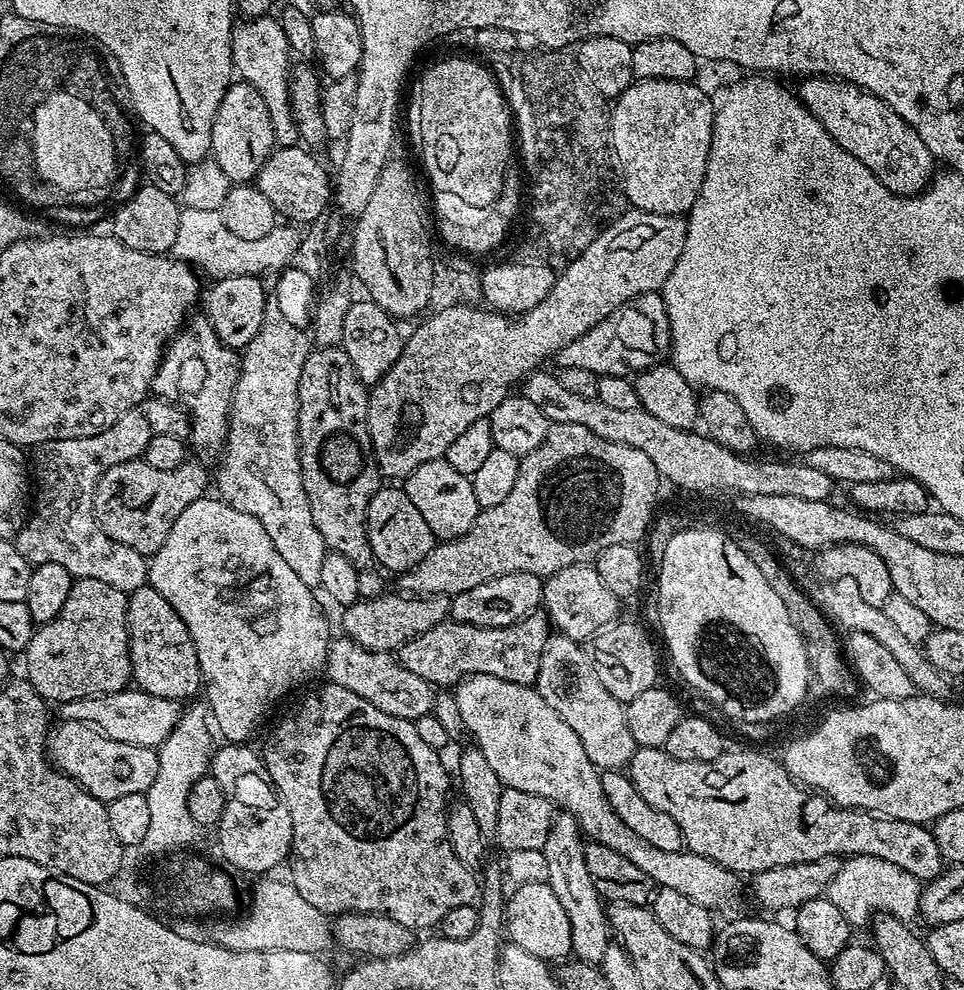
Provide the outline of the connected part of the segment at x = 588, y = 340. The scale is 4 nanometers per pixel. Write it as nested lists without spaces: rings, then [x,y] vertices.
[[[647,292],[634,298],[629,304],[618,306],[614,314],[602,318],[598,326],[590,326],[582,338],[574,338],[554,360],[560,368],[574,366],[590,370],[598,378],[601,376],[626,376],[639,374],[669,359],[672,350],[670,318],[666,314],[666,302],[660,292]]]

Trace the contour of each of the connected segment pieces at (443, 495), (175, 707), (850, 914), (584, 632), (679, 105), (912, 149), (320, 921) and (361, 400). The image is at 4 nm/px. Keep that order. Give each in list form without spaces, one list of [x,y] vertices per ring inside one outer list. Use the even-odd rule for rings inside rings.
[[[443,458],[418,466],[418,470],[414,470],[403,481],[402,487],[410,502],[418,506],[422,518],[426,518],[426,526],[430,526],[437,541],[456,540],[464,536],[466,530],[474,526],[480,513],[481,508],[478,506],[478,498],[474,498],[471,479],[458,474],[458,470],[454,470],[454,466],[450,466]]]
[[[129,686],[123,692],[106,694],[105,696],[87,696],[77,700],[65,700],[59,705],[60,720],[86,722],[93,728],[106,734],[114,742],[130,742],[130,746],[146,746],[159,749],[166,738],[180,721],[182,704],[179,700],[158,698],[154,694],[141,692],[135,686]]]
[[[849,856],[841,863],[838,874],[834,874],[826,895],[830,902],[834,902],[834,906],[838,906],[838,910],[842,910],[842,914],[846,914],[846,918],[853,926],[867,925],[878,912],[885,912],[908,922],[911,921],[911,916],[915,917],[920,911],[921,887],[921,881],[906,874],[902,866],[894,866],[894,862],[886,862],[873,856]]]
[[[592,562],[566,566],[544,580],[543,609],[555,631],[571,640],[591,641],[599,632],[617,623],[621,619],[620,604],[621,597],[616,596],[614,590],[609,590],[606,582],[602,582]]]
[[[636,80],[621,96],[615,97],[610,108],[612,117],[612,151],[618,161],[618,176],[622,181],[625,201],[635,211],[666,214],[667,216],[684,216],[691,212],[698,194],[702,190],[702,178],[706,174],[706,162],[712,145],[712,97],[699,88],[699,83],[686,80]]]
[[[813,76],[799,81],[800,101],[826,126],[826,134],[842,146],[862,166],[866,166],[890,190],[899,196],[918,196],[932,182],[938,161],[930,154],[926,142],[882,98],[870,94],[849,80]]]
[[[260,878],[252,892],[252,905],[241,920],[220,924],[216,928],[215,943],[235,952],[265,952],[266,950],[302,950],[324,954],[334,944],[329,917],[319,912],[287,879]]]
[[[313,347],[298,382],[302,482],[325,549],[342,554],[361,570],[374,564],[368,537],[368,507],[370,498],[382,486],[368,433],[368,393],[358,374],[354,374],[343,347]]]

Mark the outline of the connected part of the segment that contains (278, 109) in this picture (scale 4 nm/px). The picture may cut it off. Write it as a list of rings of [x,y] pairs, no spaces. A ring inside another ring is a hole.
[[[275,15],[244,18],[233,27],[232,67],[235,75],[262,94],[262,102],[266,102],[266,110],[270,110],[270,122],[274,122],[276,143],[280,146],[292,146],[300,140],[292,107],[288,105],[288,73],[293,64],[294,56],[286,42],[286,33]]]

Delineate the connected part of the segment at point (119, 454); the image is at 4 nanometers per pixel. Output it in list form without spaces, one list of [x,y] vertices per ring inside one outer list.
[[[149,398],[138,402],[138,406],[130,406],[114,426],[102,430],[98,434],[90,434],[86,438],[62,438],[35,445],[30,452],[30,476],[34,481],[34,503],[30,515],[24,522],[24,529],[14,537],[18,554],[35,566],[46,562],[58,562],[66,570],[70,570],[73,578],[98,578],[98,582],[110,582],[114,590],[122,590],[130,594],[134,590],[148,584],[148,560],[138,550],[130,550],[130,546],[122,546],[114,542],[102,530],[94,510],[94,494],[102,474],[110,466],[118,462],[130,462],[141,459],[150,446],[152,438],[160,434],[170,434],[174,438],[184,440],[190,432],[190,421],[187,412],[171,400]]]

